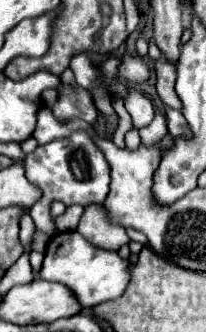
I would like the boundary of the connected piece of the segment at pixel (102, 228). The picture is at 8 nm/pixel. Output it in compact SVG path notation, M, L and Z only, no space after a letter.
M99 204L87 206L81 222L77 226L77 232L89 240L89 244L97 246L97 248L105 248L105 250L119 250L121 246L129 244L129 236L125 232L125 228L117 226L117 224L109 224L105 212L101 212Z

